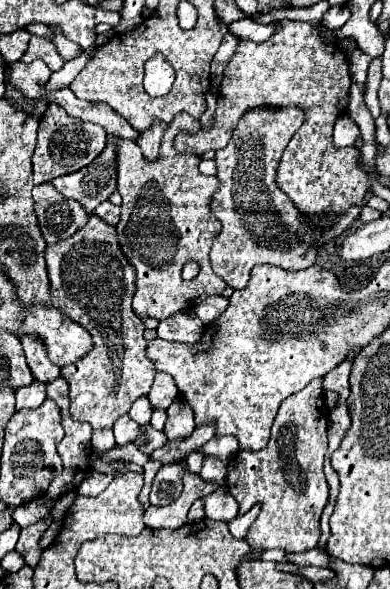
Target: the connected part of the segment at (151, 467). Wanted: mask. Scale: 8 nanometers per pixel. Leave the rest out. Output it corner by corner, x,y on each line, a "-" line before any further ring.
150,459
150,461
144,465
144,489
142,489
140,499
142,499
142,503
144,503
146,507
150,505
148,495
150,495
150,485
152,485
152,479
154,479
154,475
156,475
156,471
158,471
160,467
162,467
162,465
160,465
158,461
154,461
154,459

